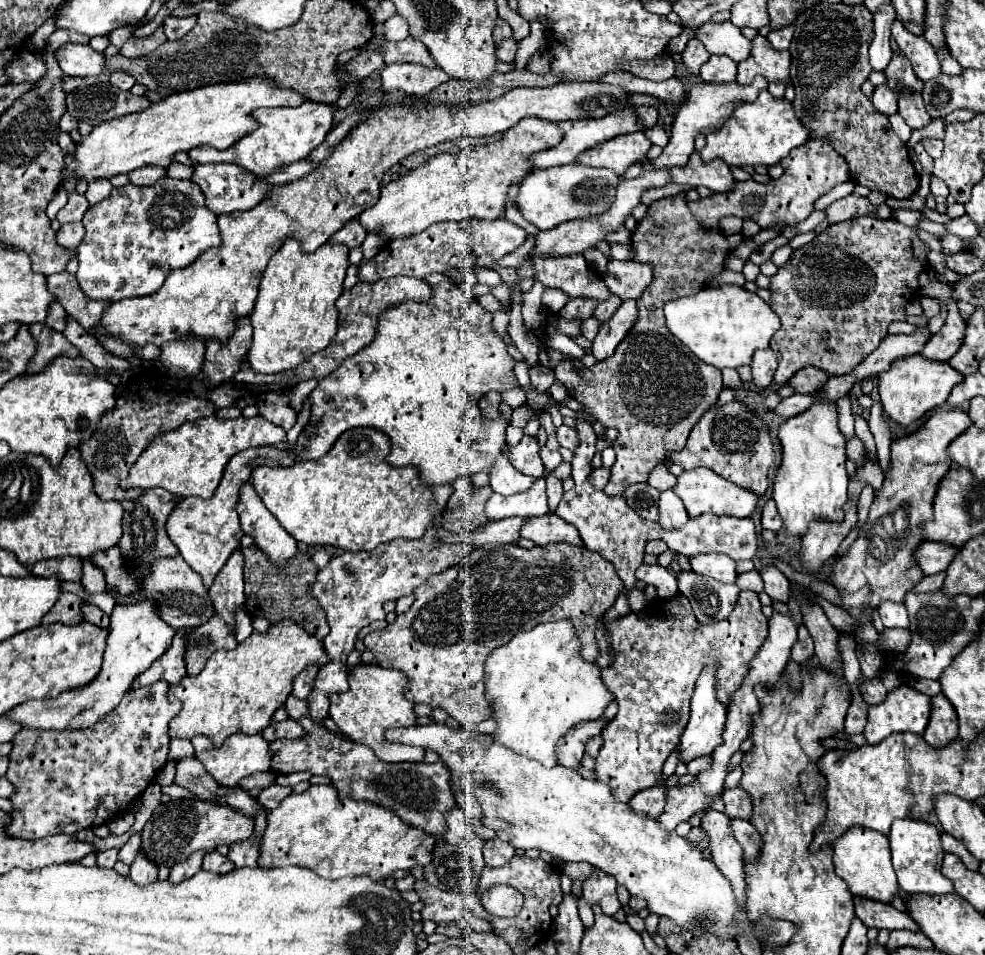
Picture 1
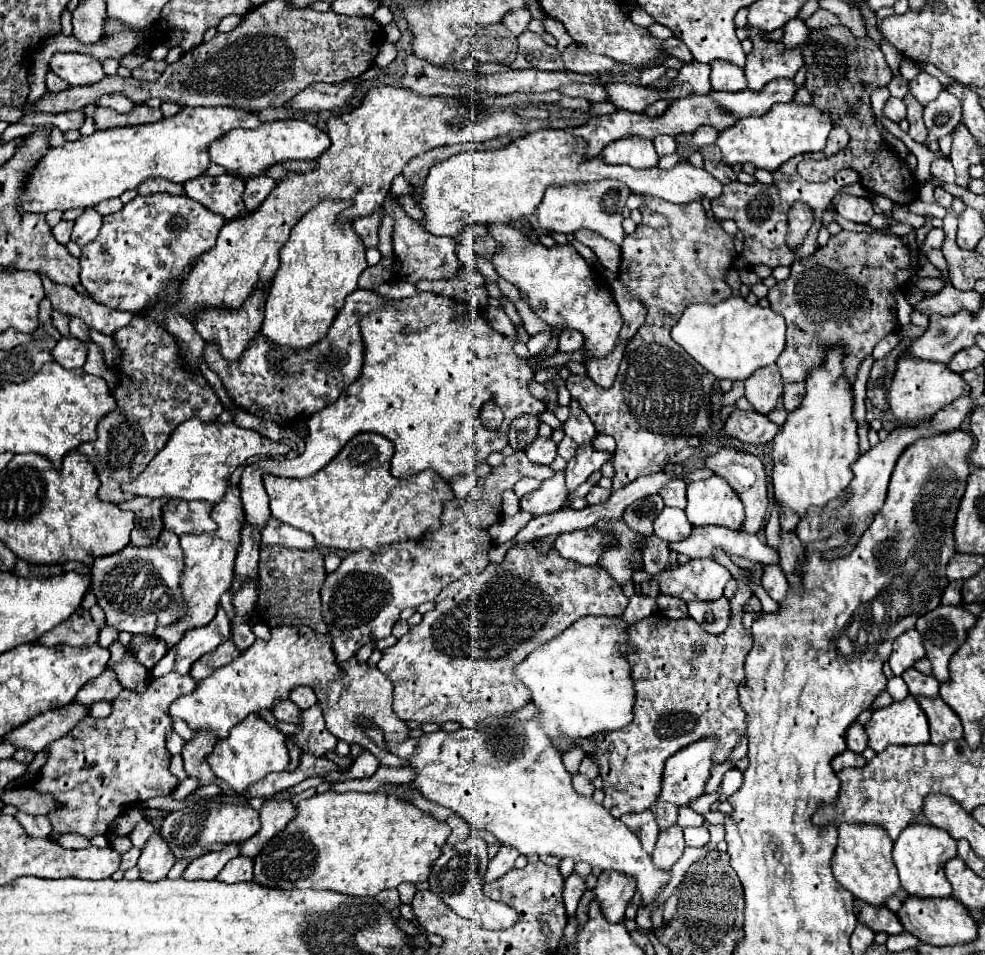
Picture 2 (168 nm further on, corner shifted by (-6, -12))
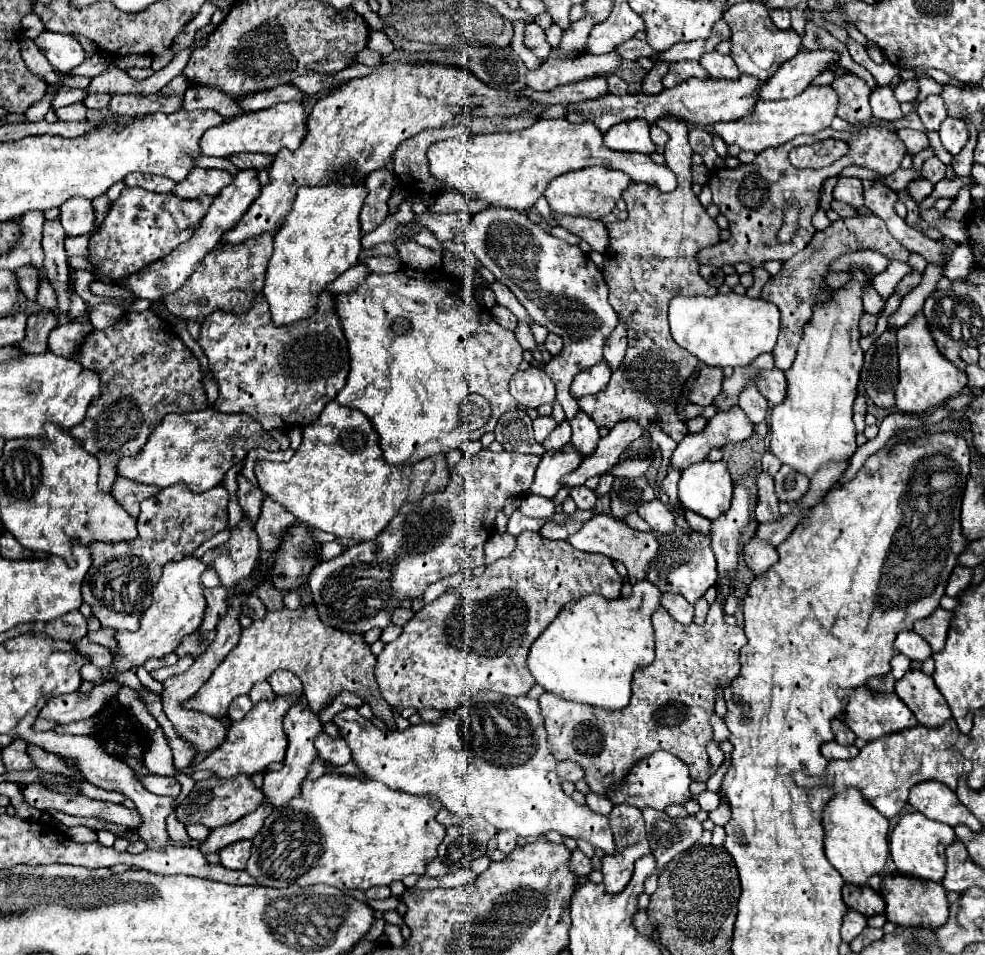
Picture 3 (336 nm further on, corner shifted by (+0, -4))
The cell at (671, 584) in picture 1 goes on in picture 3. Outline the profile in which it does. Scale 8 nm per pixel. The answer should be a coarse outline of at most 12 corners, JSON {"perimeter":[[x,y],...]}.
{"perimeter":[[660,591],[568,603],[526,665],[544,691],[630,703]]}

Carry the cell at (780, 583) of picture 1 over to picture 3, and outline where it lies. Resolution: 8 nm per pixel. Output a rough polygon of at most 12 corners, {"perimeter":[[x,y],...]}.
{"perimeter":[[752,537],[742,555],[754,575],[778,561],[778,551]]}

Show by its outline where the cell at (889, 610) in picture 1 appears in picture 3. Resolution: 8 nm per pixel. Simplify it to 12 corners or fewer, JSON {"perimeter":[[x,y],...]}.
{"perimeter":[[902,631],[894,649],[912,661],[932,655],[930,645],[914,631]]}

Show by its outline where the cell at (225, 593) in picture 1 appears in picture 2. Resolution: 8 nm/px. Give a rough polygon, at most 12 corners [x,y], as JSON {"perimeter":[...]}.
{"perimeter":[[244,521],[236,575],[258,577],[260,529]]}

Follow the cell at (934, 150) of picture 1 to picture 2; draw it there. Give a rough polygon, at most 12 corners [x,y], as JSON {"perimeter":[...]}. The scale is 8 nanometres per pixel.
{"perimeter":[[936,159],[930,173],[942,183],[956,181],[948,159]]}

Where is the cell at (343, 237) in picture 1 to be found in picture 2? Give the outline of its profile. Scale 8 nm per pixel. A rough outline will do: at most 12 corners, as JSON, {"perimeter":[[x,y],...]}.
{"perimeter":[[382,211],[354,219],[354,231],[366,247],[378,245]]}

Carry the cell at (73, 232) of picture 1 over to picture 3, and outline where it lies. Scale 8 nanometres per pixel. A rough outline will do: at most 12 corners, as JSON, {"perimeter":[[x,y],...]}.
{"perimeter":[[68,199],[60,207],[66,235],[86,235],[94,229],[92,201]]}

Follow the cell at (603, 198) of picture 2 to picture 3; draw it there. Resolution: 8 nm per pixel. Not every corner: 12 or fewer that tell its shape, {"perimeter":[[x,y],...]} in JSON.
{"perimeter":[[604,167],[548,183],[552,211],[602,219],[630,177]]}

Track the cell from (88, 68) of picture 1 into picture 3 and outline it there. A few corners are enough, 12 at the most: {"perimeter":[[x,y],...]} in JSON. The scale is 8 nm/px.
{"perimeter":[[44,31],[34,39],[50,65],[68,73],[86,61],[72,35]]}

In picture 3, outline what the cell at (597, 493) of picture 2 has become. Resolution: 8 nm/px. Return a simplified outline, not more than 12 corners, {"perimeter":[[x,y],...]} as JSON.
{"perimeter":[[586,485],[574,487],[570,497],[578,509],[592,509],[596,505],[594,489]]}

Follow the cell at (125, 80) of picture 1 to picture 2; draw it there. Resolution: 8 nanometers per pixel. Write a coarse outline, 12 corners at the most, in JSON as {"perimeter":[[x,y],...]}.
{"perimeter":[[102,95],[98,107],[128,113],[136,105],[124,95]]}

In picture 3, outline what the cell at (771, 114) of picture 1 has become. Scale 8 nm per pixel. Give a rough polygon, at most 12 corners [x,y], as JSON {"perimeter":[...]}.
{"perimeter":[[830,85],[716,123],[714,135],[762,153],[814,135],[836,117]]}

